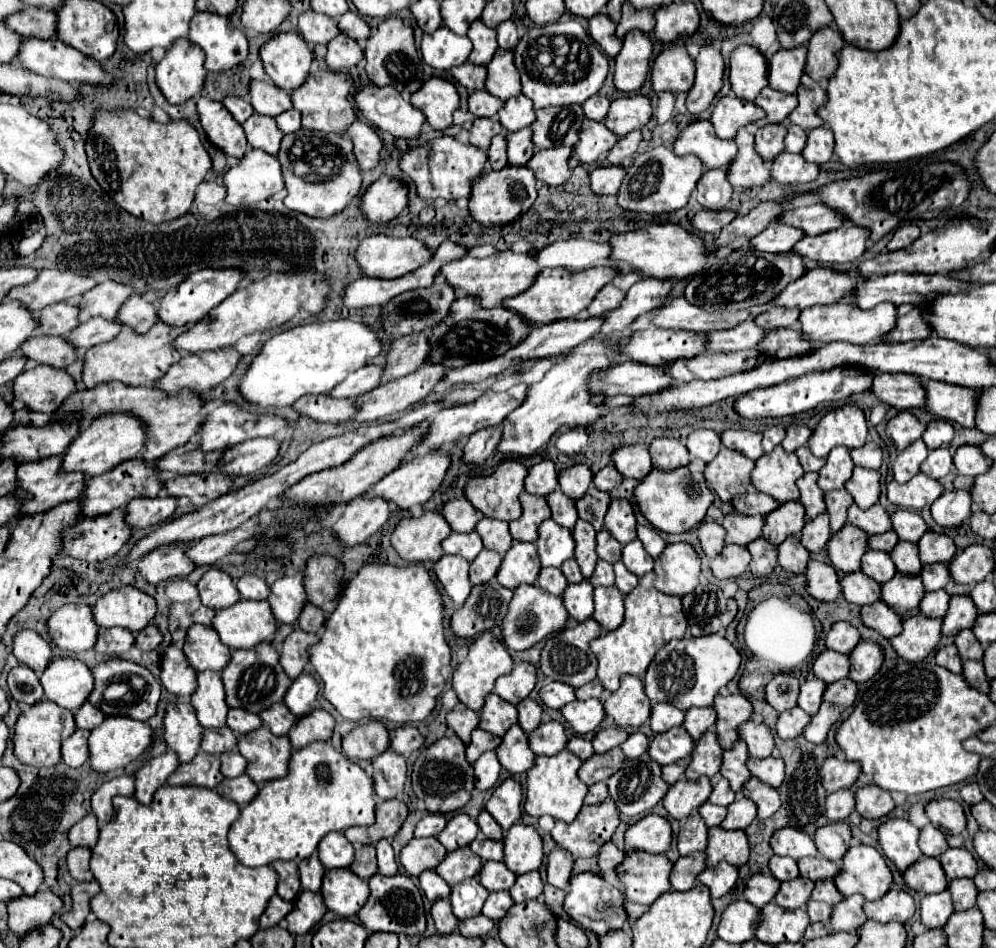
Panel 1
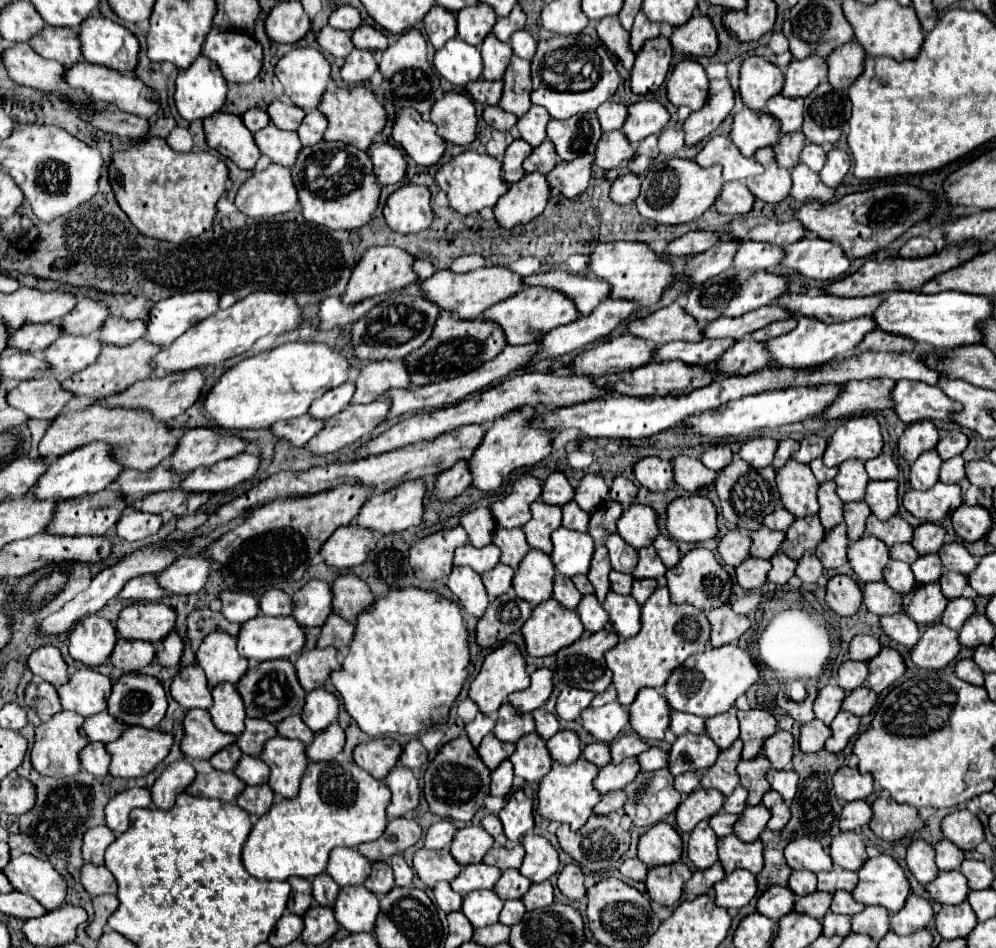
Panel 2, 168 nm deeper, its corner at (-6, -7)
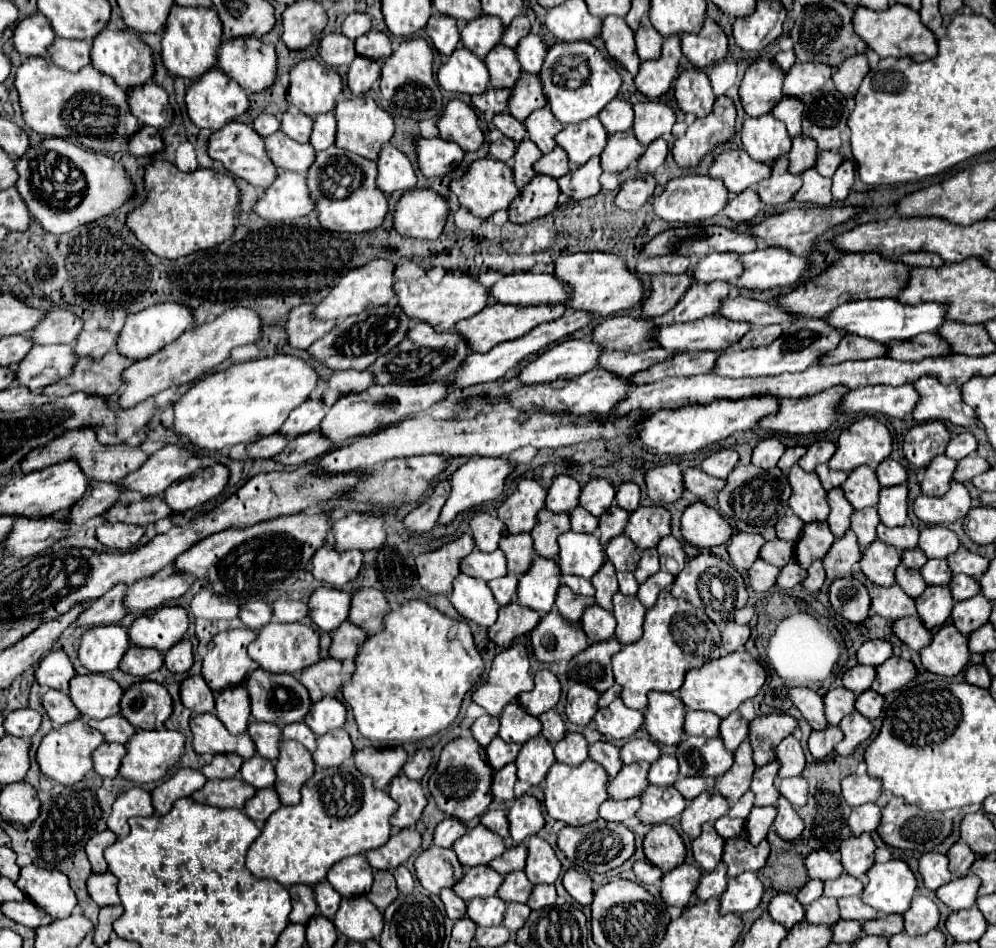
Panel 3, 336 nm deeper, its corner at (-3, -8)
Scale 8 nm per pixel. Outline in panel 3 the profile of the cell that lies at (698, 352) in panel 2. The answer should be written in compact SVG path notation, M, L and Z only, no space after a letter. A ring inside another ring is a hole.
M650 348L650 350L644 350L644 352L636 352L636 354L606 350L604 354L600 354L598 366L612 372L612 374L618 374L618 376L626 378L626 376L636 374L640 370L648 370L656 362L664 362L670 356L674 356L674 352L660 350L660 348Z

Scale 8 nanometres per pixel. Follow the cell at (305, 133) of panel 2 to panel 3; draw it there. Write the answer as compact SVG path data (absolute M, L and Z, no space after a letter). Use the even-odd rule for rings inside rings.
M332 112L320 114L314 118L314 132L310 138L310 144L316 150L326 150L336 142L336 118Z

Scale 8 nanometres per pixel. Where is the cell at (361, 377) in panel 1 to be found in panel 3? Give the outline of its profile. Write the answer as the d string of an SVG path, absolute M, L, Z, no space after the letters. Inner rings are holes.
M320 398L306 400L296 410L292 410L292 414L286 418L284 426L280 426L280 434L290 436L290 438L308 434L320 426L320 420L324 418L324 414L326 414L326 406L322 404Z

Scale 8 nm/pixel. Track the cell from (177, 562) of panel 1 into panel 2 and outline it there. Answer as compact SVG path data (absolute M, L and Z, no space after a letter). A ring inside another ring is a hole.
M139 575L139 577L133 577L123 587L119 597L135 603L135 601L161 601L171 595L163 593L163 589L159 589L159 585L155 585L155 575Z

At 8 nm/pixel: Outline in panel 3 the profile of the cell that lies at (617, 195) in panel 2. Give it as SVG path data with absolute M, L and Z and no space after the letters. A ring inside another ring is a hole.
M654 176L626 180L616 196L616 206L622 210L630 210L630 212L640 210L652 198L654 190L656 190Z

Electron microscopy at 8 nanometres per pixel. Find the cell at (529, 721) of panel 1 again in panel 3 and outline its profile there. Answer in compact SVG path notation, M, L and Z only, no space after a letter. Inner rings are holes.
M554 708L548 710L548 712L544 712L544 714L540 716L540 722L542 722L542 734L544 734L544 738L546 738L550 744L556 744L556 742L560 742L560 740L564 738L564 734L566 734L566 724L564 724L562 716L560 716Z

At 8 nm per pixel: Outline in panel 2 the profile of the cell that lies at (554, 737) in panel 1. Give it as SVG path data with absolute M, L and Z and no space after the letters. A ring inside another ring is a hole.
M567 729L557 731L549 741L545 741L545 745L547 745L549 755L563 765L569 765L569 763L577 761L581 757L581 749L583 749L577 733L567 731Z

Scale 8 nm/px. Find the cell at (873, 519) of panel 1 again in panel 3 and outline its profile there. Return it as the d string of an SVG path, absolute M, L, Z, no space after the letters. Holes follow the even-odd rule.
M884 524L878 526L878 538L890 546L896 546L898 550L912 550L918 546L920 530L914 526L900 526L900 528L888 528Z

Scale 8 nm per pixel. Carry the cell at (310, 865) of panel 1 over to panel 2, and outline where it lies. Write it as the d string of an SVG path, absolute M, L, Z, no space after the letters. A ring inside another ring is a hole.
M319 873L319 877L315 877L311 885L313 885L313 899L317 901L317 905L333 907L339 893L339 885L331 879L331 875Z

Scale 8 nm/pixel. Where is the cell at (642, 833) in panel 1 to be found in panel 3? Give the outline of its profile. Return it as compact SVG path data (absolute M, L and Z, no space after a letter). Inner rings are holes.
M658 824L644 838L644 854L666 874L672 868L684 864L686 846L682 836L672 826Z

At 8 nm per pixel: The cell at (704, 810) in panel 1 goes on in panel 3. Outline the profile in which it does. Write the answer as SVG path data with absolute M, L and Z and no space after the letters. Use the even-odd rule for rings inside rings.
M722 816L720 820L716 820L716 832L728 840L728 838L736 838L744 832L744 824L746 820L742 818L728 818L728 816Z

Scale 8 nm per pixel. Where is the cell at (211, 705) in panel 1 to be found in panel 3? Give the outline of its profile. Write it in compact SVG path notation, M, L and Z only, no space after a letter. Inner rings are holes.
M232 686L216 696L216 716L230 734L246 732L250 724L250 696L244 686Z

